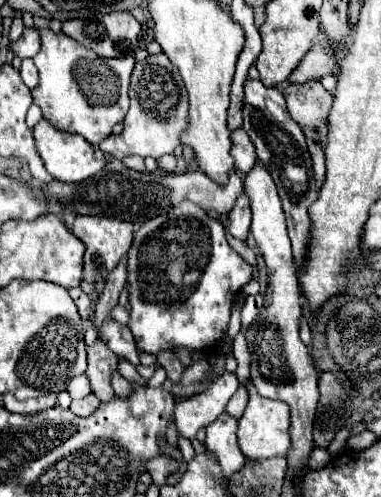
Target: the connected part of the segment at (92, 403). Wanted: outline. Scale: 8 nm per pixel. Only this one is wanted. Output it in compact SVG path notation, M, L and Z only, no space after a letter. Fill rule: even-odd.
M87 395L87 397L79 399L79 401L73 401L69 409L71 409L75 415L79 415L79 417L89 417L89 415L99 407L99 403L101 403L101 401L99 401L95 395Z

